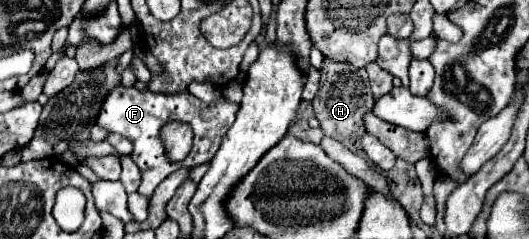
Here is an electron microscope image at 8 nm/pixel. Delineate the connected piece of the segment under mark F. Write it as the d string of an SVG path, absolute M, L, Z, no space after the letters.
M117 85L115 89L111 89L107 93L107 97L103 99L103 105L99 109L97 121L95 125L99 125L105 131L115 131L121 133L123 137L127 137L133 143L133 155L135 155L135 165L141 171L141 185L137 189L137 193L141 193L143 197L151 199L153 191L157 189L157 185L171 175L173 171L177 171L179 167L183 167L183 163L171 163L165 157L165 149L163 143L159 139L159 129L163 123L167 123L169 119L179 119L179 121L187 121L193 127L195 139L193 139L193 149L191 149L191 167L211 161L213 155L217 153L225 133L229 131L229 127L235 121L235 113L237 113L239 105L231 103L227 99L221 99L217 103L203 103L201 99L197 99L195 95L191 95L189 91L181 91L175 95L167 95L167 93L153 93L153 91L139 91L137 87L125 87L125 85Z

